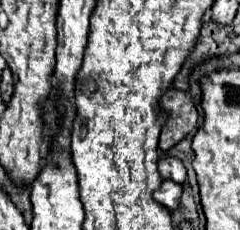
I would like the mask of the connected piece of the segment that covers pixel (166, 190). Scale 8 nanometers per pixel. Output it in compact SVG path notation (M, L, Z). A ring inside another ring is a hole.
M163 181L161 187L153 193L153 199L167 207L169 211L175 211L181 199L181 185L173 185L173 181Z

